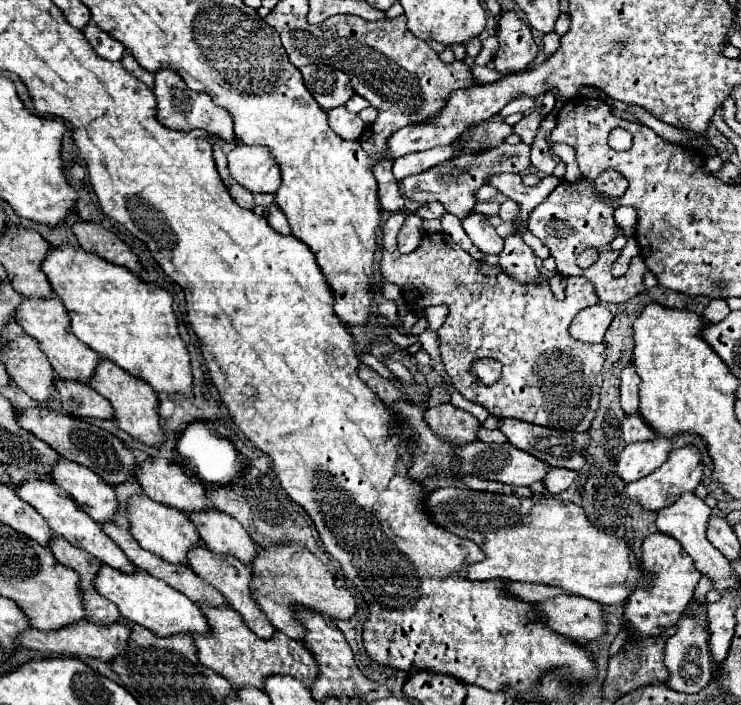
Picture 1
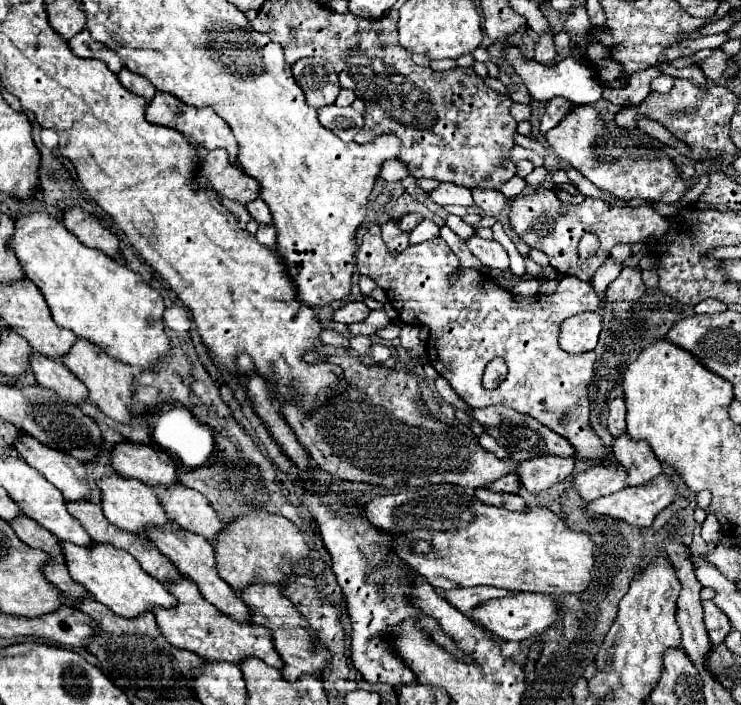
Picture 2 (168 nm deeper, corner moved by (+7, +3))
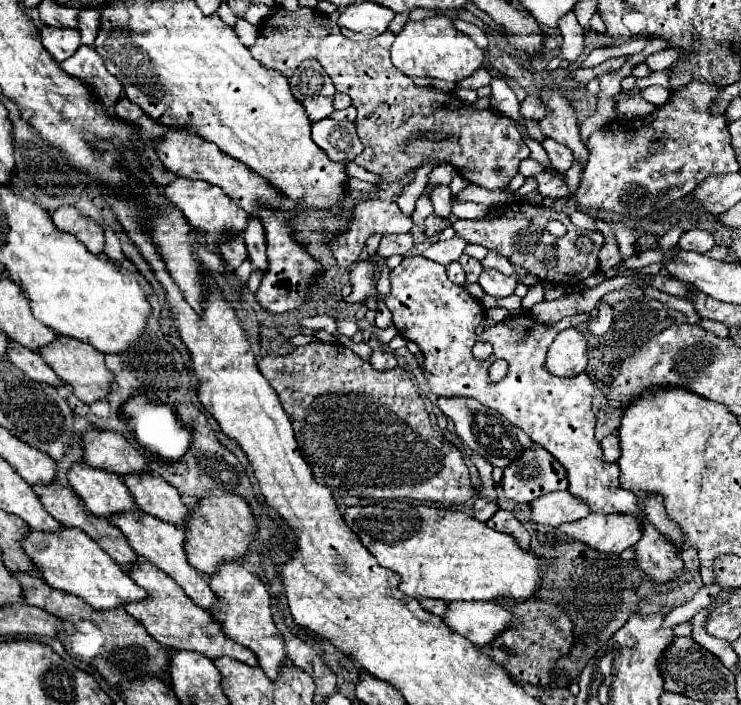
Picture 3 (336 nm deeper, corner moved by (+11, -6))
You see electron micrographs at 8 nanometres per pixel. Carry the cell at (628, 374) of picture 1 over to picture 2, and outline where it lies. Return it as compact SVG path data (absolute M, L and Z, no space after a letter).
M616 398L610 404L610 416L608 416L608 430L614 438L626 434L626 406L624 398Z

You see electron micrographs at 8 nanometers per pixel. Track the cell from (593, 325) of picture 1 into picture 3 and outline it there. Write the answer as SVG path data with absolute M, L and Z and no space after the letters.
M564 329L556 335L554 343L548 349L546 369L560 377L572 377L586 369L588 361L588 341L576 329Z

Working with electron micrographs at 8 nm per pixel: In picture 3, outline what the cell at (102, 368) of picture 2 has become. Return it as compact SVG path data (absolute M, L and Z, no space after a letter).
M58 337L52 345L44 347L44 351L40 351L42 359L54 369L54 373L64 381L68 383L72 389L74 389L74 395L92 405L96 401L102 401L108 397L110 393L110 383L112 383L112 373L106 369L104 365L104 353L96 351L94 347L90 347L88 343L82 343L78 339L72 339L72 337Z

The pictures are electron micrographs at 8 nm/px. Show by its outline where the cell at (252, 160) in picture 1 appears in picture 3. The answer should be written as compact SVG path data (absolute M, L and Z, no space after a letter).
M176 177L170 185L164 187L164 195L180 207L180 211L184 213L184 217L188 219L188 223L192 227L196 227L202 233L208 233L204 239L210 245L212 251L216 249L218 239L222 239L224 233L230 235L238 235L244 231L246 223L248 223L248 213L228 195L224 195L224 191L220 191L220 187L204 183L202 179L184 179L184 177Z

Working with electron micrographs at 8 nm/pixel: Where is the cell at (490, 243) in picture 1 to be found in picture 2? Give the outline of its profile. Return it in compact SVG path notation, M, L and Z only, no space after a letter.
M476 234L466 242L470 252L488 268L496 268L496 270L508 270L508 254L502 248L500 242L496 240L482 240Z

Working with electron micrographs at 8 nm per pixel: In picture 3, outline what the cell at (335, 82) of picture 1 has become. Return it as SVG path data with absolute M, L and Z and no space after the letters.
M304 61L290 77L290 89L292 95L306 107L312 121L326 119L334 111L332 99L336 89L330 75L320 67L318 61Z

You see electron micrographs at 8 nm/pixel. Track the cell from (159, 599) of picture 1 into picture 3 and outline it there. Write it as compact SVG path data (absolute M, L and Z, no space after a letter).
M62 529L56 533L30 531L22 545L34 565L44 573L44 581L50 587L76 595L98 611L122 607L132 601L144 601L148 597L146 591L136 585L132 577L128 577L128 573L80 529Z

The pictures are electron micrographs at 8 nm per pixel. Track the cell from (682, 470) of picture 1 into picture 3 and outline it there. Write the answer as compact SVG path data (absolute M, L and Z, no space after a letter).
M588 515L576 523L560 525L560 531L604 553L622 553L632 547L640 531L640 515Z

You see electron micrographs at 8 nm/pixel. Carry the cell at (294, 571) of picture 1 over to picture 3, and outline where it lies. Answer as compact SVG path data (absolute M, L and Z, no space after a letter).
M218 491L204 495L198 509L192 511L186 527L186 555L190 565L204 575L212 575L220 563L248 557L254 535L258 533L258 525L260 519L252 513L250 505L242 497Z

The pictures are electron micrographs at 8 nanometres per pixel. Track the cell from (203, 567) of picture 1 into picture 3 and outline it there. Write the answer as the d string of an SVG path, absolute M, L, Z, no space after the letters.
M136 509L136 511L130 511L130 513L122 513L122 515L114 515L110 519L128 539L130 547L140 555L144 557L146 561L150 561L152 565L156 565L160 571L168 573L172 579L176 579L176 583L184 589L184 593L202 609L210 611L214 605L216 605L216 595L214 591L208 587L208 579L206 575L202 575L200 571L196 571L190 563L188 563L188 557L186 557L186 549L184 549L184 543L186 543L186 533L184 529L180 527L174 527L170 523L164 523L160 519L154 519L152 515Z

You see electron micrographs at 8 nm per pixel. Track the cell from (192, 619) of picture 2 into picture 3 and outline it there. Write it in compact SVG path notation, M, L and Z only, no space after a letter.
M140 561L136 565L132 565L132 569L128 571L128 575L148 593L148 601L142 603L128 603L124 609L138 619L146 631L160 643L166 645L170 649L176 651L196 651L206 655L208 659L220 659L220 657L232 657L236 661L242 661L246 665L254 665L256 663L256 655L252 655L252 651L248 651L246 647L240 647L240 643L232 643L232 639L228 639L228 635L224 635L220 631L220 627L216 627L216 619L212 619L210 611L200 609L198 605L194 605L182 591L182 587L166 573L162 573L158 567L154 567L148 561Z

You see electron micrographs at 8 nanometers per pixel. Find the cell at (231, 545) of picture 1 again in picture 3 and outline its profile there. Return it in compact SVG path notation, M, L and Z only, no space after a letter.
M150 473L142 477L128 475L128 477L122 477L122 481L128 485L136 505L144 513L186 529L186 519L190 517L190 509L182 503L178 491L170 483Z

